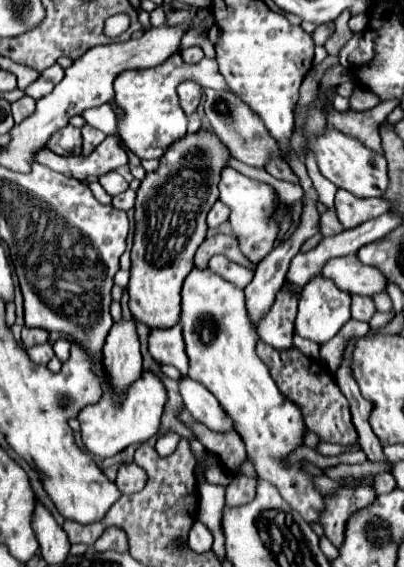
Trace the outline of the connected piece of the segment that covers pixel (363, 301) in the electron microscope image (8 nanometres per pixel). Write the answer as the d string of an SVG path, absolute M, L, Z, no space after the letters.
M355 295L353 303L351 303L351 313L353 313L353 319L369 321L375 315L375 303L373 303L373 299L371 297Z

